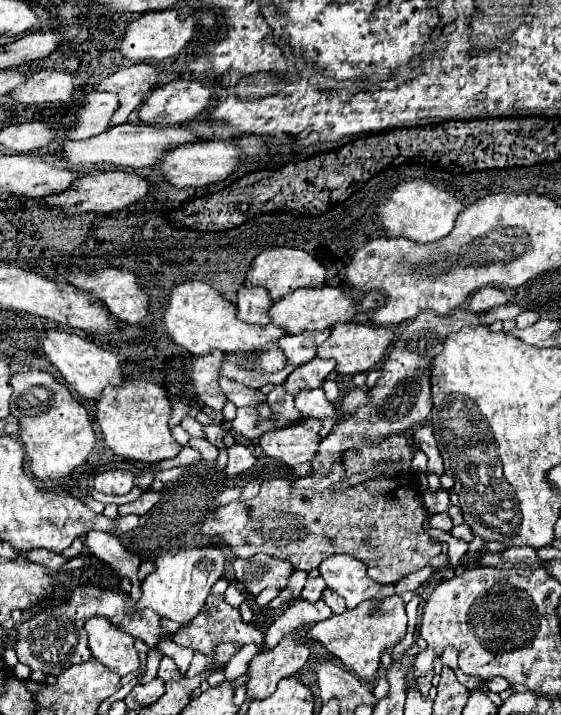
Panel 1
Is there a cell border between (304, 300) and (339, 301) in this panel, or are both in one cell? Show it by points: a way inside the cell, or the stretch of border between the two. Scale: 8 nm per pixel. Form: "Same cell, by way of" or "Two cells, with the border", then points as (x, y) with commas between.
Same cell, by way of (306, 298)

